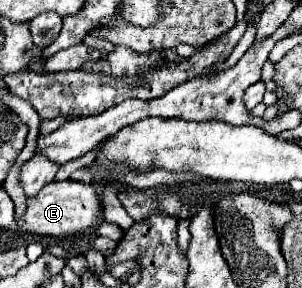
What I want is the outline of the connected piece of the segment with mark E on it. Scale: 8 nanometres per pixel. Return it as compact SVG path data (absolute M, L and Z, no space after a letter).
M62 180L62 182L50 182L46 184L36 196L26 196L26 212L22 218L16 218L18 230L32 232L32 234L46 234L46 236L64 236L64 234L80 234L88 230L98 214L100 214L100 202L96 198L94 186L82 184L76 180Z

